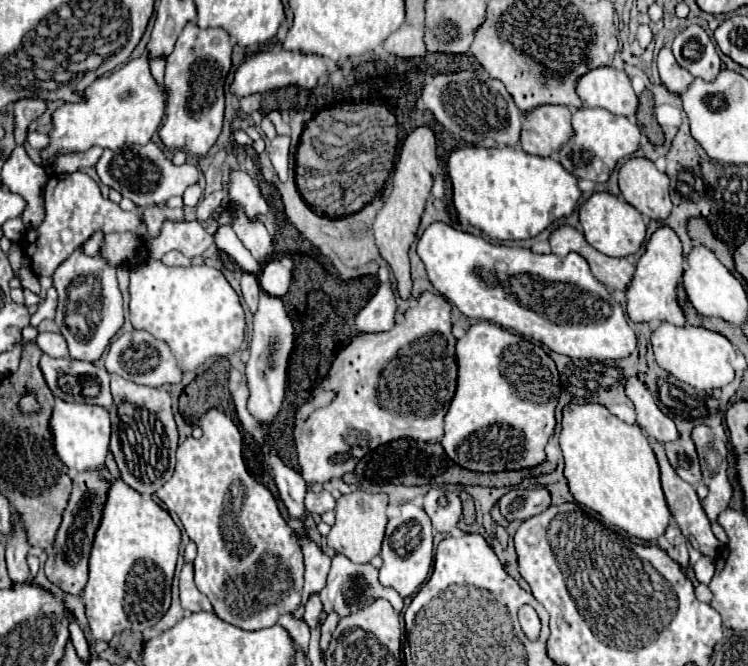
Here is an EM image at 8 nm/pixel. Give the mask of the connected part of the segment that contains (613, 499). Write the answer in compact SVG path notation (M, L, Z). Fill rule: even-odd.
M569 403L563 409L559 445L565 457L565 479L577 503L599 513L607 525L643 541L665 533L671 513L659 483L659 465L637 425L623 423L599 403Z

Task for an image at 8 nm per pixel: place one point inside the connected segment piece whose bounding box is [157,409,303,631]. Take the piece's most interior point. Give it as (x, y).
(249, 564)

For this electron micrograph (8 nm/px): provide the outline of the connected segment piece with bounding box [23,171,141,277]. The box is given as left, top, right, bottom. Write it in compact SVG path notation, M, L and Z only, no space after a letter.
M75 171L75 173L53 175L45 187L45 219L37 227L37 231L33 229L27 235L23 235L23 243L27 243L29 247L25 255L31 259L31 269L35 275L49 277L59 267L59 263L63 263L73 253L73 249L77 249L93 233L129 229L141 235L139 223L141 219L135 213L127 213L117 203L104 198L99 185L87 173Z

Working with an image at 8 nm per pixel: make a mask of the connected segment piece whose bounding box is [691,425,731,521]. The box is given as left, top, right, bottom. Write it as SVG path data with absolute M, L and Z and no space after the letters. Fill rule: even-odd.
M707 425L693 427L691 439L695 441L699 453L703 483L709 489L709 495L701 501L701 505L709 521L717 521L719 513L727 509L731 499L731 483L727 479L727 445L717 441Z

